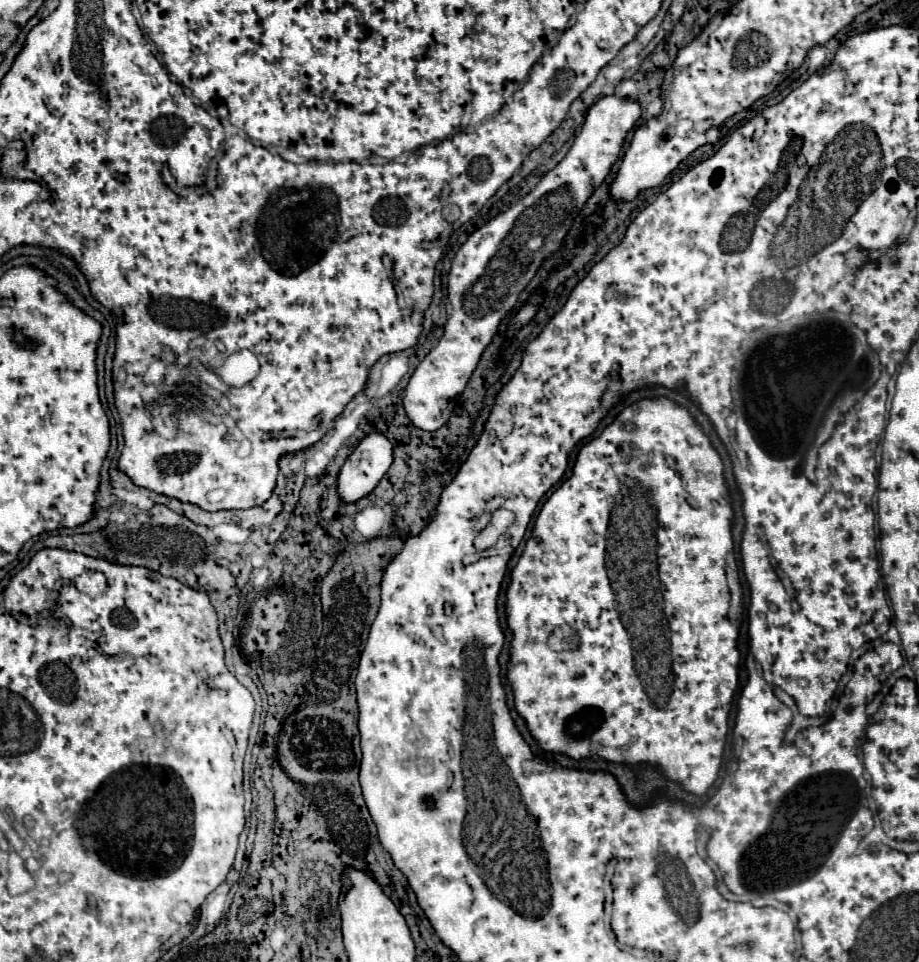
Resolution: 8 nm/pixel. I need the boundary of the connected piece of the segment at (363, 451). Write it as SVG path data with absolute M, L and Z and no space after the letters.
M369 434L345 460L339 474L339 496L345 504L367 496L387 474L393 462L393 446L383 434Z

